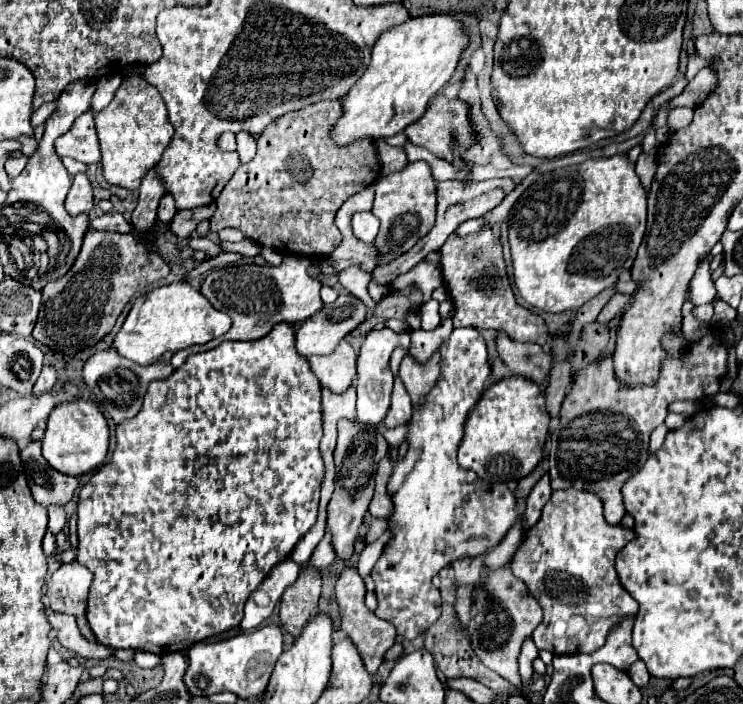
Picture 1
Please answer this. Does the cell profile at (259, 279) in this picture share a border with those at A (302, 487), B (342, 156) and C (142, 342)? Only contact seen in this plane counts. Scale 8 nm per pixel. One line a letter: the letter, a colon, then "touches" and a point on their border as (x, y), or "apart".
A: touches (236, 340)
B: touches (299, 255)
C: touches (217, 309)

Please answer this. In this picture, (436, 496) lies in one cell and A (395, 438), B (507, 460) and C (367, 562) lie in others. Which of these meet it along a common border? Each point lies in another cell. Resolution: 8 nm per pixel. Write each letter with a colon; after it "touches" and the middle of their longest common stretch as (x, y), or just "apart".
A: touches (408, 431)
B: touches (459, 448)
C: touches (383, 550)

